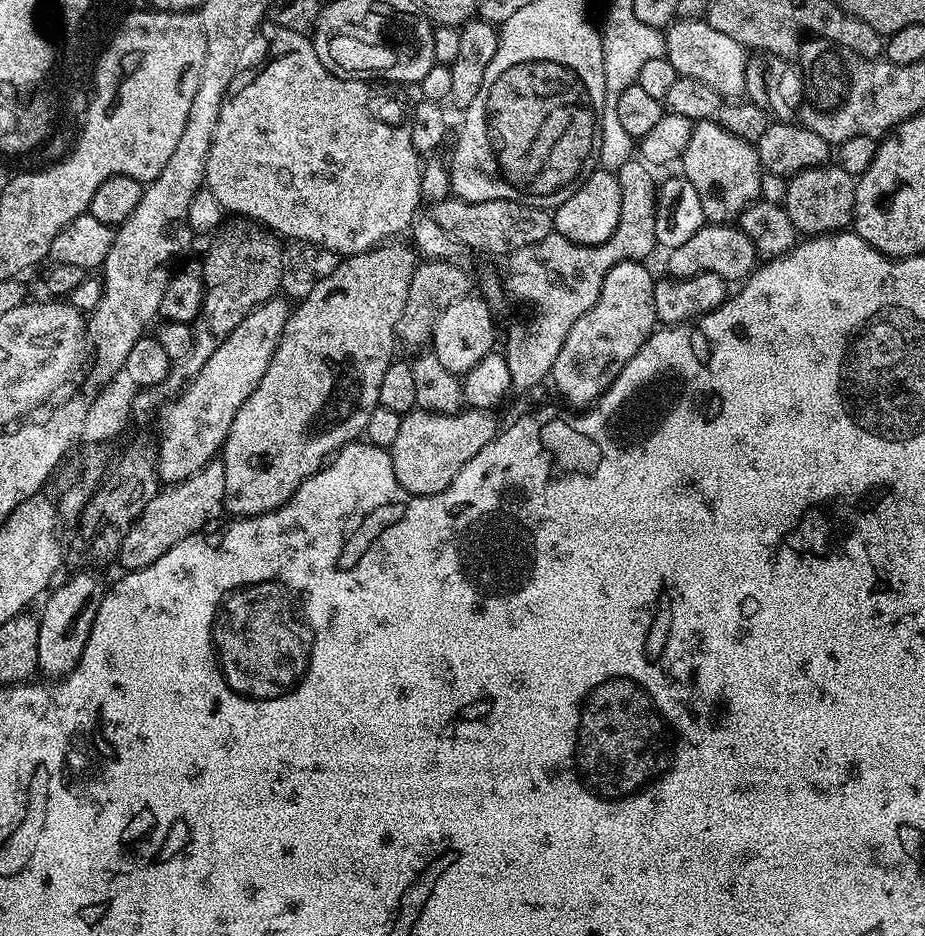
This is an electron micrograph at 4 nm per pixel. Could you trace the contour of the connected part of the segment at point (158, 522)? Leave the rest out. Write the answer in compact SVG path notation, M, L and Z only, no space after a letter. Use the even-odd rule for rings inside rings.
M219 459L210 461L205 468L198 470L198 474L182 482L161 487L156 497L146 506L146 510L142 510L134 526L130 526L130 534L126 534L122 542L118 557L121 569L136 572L150 566L158 562L158 558L162 558L166 550L178 546L182 538L190 538L196 532L205 531L211 525L208 523L222 512L225 488L224 465Z

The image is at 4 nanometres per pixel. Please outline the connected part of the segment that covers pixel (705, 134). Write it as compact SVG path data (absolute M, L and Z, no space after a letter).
M702 120L692 125L692 137L682 157L682 175L698 190L698 199L702 201L702 214L709 224L732 224L739 221L740 215L760 196L760 155L753 141L738 138L738 134L729 128L723 128L715 120Z

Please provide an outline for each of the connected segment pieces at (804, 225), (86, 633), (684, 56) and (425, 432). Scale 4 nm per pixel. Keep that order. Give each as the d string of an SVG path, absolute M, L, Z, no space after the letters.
M836 162L818 168L804 168L791 177L783 205L797 233L801 237L811 238L845 231L856 215L856 182L857 177L842 170Z
M80 570L72 575L76 575L76 576L70 577L69 580L65 582L65 584L57 583L55 587L53 587L51 591L47 593L46 599L43 601L43 603L45 602L44 609L42 609L41 612L38 612L40 629L38 630L37 669L39 669L41 673L44 671L45 674L48 675L45 677L48 677L48 678L63 678L67 676L69 672L72 672L73 670L76 669L76 667L78 666L78 662L82 658L82 650L86 650L86 642L90 638L90 630L94 626L94 618L98 614L98 606L102 602L102 598L104 597L104 593L106 591L105 585L103 586L100 585L100 580L98 577L96 577L99 575L97 575L95 571Z
M677 19L668 25L664 32L664 55L674 66L677 76L698 78L698 82L706 82L718 90L722 98L740 98L745 95L748 86L749 53L734 38L722 34L722 30L714 30L707 19Z
M465 407L454 414L413 410L401 419L398 434L391 446L394 478L412 496L429 496L445 492L454 482L458 470L482 450L498 431L497 413L482 408Z

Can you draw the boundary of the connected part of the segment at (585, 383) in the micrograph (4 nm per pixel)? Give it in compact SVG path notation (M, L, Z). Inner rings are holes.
M639 260L618 262L600 287L598 302L586 310L570 326L558 358L550 373L560 396L576 410L583 410L599 400L600 395L622 374L626 362L652 337L658 327L654 310L656 280L647 263Z

